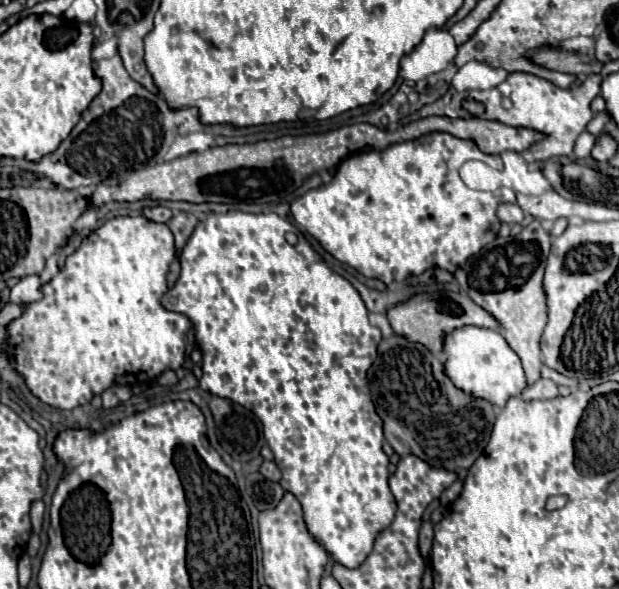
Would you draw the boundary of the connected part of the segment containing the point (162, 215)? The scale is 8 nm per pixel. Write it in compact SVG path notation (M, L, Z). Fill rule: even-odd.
M153 206L153 208L143 208L143 214L153 220L153 222L167 222L171 218L171 210L165 206Z

